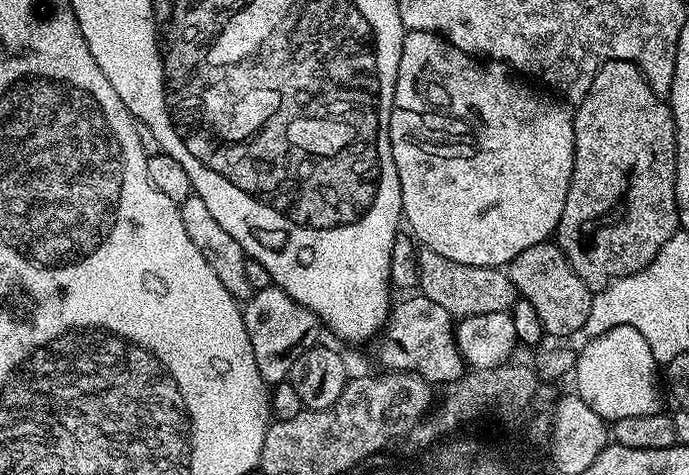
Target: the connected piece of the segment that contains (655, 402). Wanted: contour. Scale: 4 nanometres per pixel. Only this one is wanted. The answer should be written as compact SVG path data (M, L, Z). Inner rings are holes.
M614 326L614 330L596 334L584 349L581 347L577 351L574 392L606 422L638 418L638 414L654 414L662 408L656 371L658 365L654 354L650 354L646 338L642 338L634 326Z

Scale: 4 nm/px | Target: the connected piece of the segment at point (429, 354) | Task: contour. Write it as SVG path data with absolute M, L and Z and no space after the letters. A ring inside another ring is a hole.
M412 294L409 300L404 300L393 307L388 323L384 325L376 344L376 360L384 370L393 372L413 372L418 374L429 384L433 386L445 386L455 379L460 379L466 371L466 365L462 354L456 345L456 330L454 327L454 318L438 302L430 302L427 294Z

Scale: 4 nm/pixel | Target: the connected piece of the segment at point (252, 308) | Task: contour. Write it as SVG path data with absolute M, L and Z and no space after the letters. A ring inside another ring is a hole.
M258 288L243 305L246 334L250 334L250 347L254 349L254 362L258 362L258 374L269 386L288 379L294 362L306 350L317 347L316 340L322 333L320 320L306 306L294 302L281 288Z

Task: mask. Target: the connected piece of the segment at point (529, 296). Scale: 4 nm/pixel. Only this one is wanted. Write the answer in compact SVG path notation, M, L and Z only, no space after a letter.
M545 242L538 246L530 246L530 250L522 250L518 258L514 258L506 271L510 282L514 282L517 293L538 314L545 333L552 336L572 336L575 332L583 333L586 329L586 317L590 314L590 302L594 293L574 274L570 262L560 245L555 242Z

